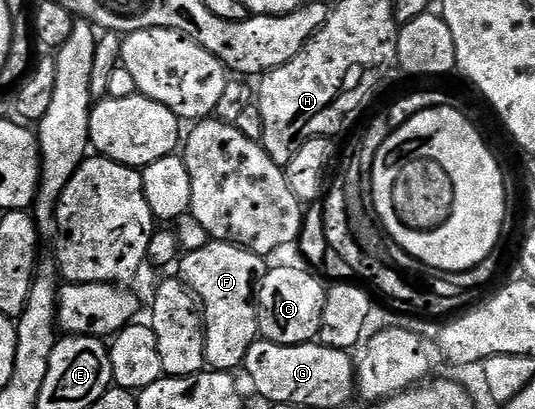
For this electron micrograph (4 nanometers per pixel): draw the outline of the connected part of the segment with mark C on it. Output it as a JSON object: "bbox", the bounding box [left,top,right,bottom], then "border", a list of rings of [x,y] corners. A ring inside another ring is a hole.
{"bbox":[258,266,326,344],"border":[[[276,266],[269,267],[266,278],[258,286],[258,307],[260,310],[260,336],[263,339],[274,342],[275,344],[310,344],[313,343],[320,335],[320,327],[322,326],[322,310],[324,309],[324,293],[326,291],[325,285],[320,285],[320,280],[307,267],[299,266],[300,268],[276,268]]]}

